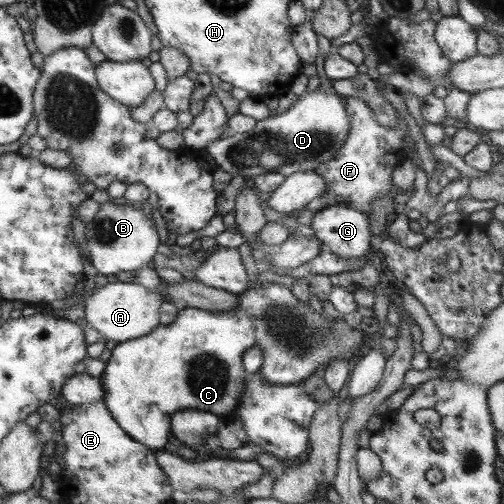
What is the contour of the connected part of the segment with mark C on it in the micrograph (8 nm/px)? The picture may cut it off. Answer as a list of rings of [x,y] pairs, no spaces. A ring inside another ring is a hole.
[[[263,282],[257,285],[257,287],[245,289],[243,293],[237,295],[237,307],[231,309],[231,311],[211,312],[195,307],[178,309],[177,317],[175,317],[171,323],[166,325],[158,324],[145,336],[117,343],[113,350],[111,350],[111,356],[109,356],[106,367],[98,377],[101,388],[103,388],[102,403],[109,413],[111,413],[111,417],[113,417],[115,423],[121,427],[121,430],[125,431],[125,434],[129,435],[135,442],[142,444],[152,451],[159,448],[163,449],[166,443],[165,433],[168,431],[170,431],[183,445],[193,447],[195,444],[203,444],[209,437],[212,438],[215,436],[222,419],[230,418],[233,411],[235,411],[235,407],[239,404],[239,397],[243,395],[243,389],[245,389],[246,373],[242,366],[242,353],[245,352],[247,348],[255,346],[255,348],[258,348],[261,352],[262,363],[258,371],[259,375],[261,375],[261,379],[267,381],[267,383],[277,385],[300,384],[309,374],[313,374],[317,366],[329,364],[332,360],[347,362],[349,358],[355,356],[359,351],[359,344],[363,342],[364,336],[364,333],[358,327],[349,323],[349,318],[342,317],[341,319],[335,319],[335,317],[325,315],[324,312],[320,314],[315,313],[308,304],[305,305],[305,303],[301,303],[301,301],[297,300],[297,297],[293,296],[293,293],[285,286],[277,283]]]

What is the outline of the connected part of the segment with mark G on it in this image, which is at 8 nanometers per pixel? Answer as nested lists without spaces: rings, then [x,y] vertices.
[[[341,204],[314,213],[310,229],[337,258],[346,260],[364,257],[374,242],[366,214]]]

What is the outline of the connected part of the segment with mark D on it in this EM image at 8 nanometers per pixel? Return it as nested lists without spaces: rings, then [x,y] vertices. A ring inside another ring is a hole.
[[[319,87],[312,94],[304,94],[292,103],[288,110],[280,116],[267,117],[256,122],[255,127],[248,132],[233,133],[228,138],[213,140],[203,150],[213,159],[216,168],[231,176],[245,176],[250,179],[262,172],[289,176],[294,172],[313,171],[319,164],[330,160],[345,143],[349,133],[346,104],[341,95],[325,94]]]

